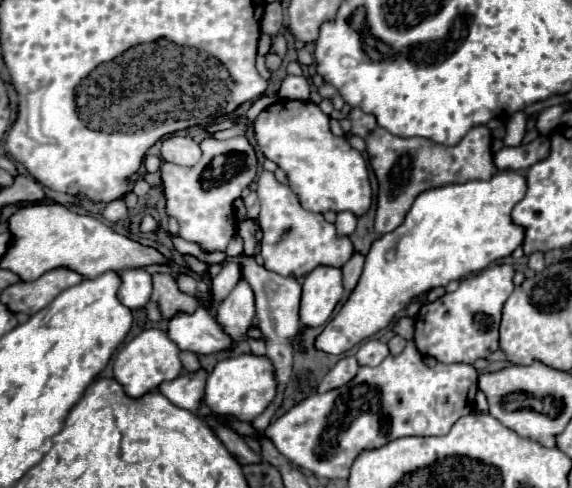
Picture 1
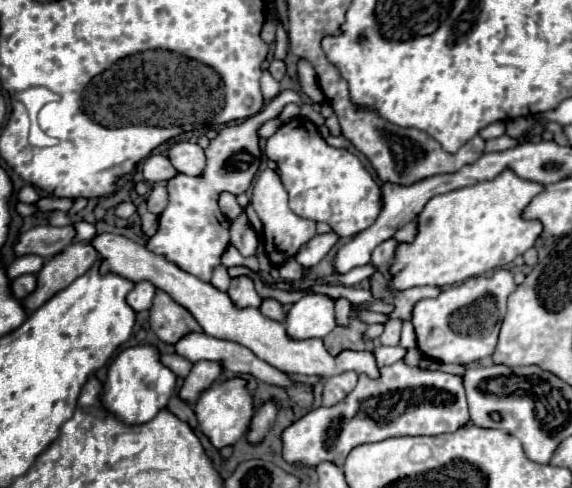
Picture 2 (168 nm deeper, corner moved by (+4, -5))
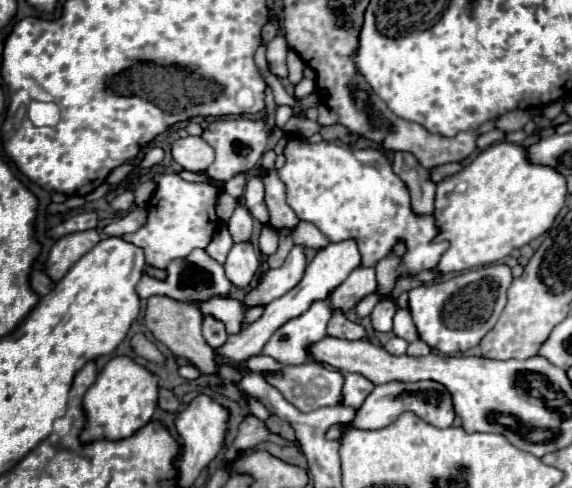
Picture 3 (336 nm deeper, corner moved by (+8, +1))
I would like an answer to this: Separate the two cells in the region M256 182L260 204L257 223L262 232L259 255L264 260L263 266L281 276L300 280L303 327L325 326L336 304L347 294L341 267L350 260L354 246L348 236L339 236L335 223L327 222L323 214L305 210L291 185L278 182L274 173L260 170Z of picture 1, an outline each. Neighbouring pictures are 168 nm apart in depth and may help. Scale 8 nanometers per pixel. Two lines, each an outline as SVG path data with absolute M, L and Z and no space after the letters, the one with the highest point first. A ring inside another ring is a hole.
M260 170L256 182L260 204L257 223L262 232L259 255L265 268L284 277L302 280L316 266L345 266L354 253L354 246L348 236L339 236L335 223L327 222L323 214L305 210L291 185L278 182L274 173Z
M316 266L300 280L300 323L303 327L325 326L336 304L347 294L342 269L335 266Z

